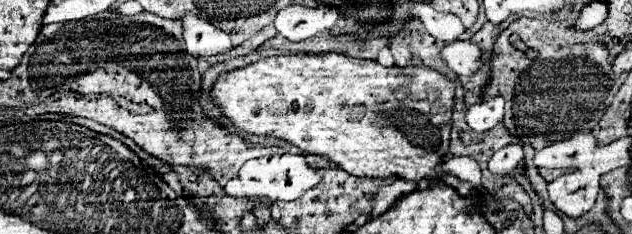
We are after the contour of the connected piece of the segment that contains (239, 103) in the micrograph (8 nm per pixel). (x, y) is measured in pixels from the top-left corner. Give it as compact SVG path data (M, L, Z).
M339 52L281 54L219 74L209 96L237 132L281 138L297 146L301 152L335 162L349 174L365 174L373 178L401 176L413 182L419 182L421 178L439 178L453 186L461 196L467 196L475 190L475 186L469 182L445 172L437 174L433 170L449 146L455 84L431 68L383 68L375 60L353 58Z

